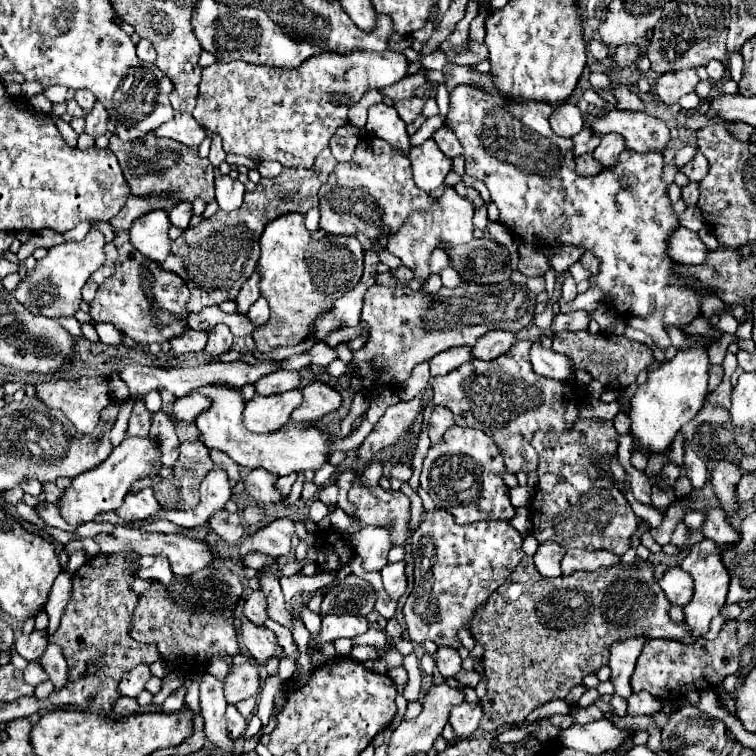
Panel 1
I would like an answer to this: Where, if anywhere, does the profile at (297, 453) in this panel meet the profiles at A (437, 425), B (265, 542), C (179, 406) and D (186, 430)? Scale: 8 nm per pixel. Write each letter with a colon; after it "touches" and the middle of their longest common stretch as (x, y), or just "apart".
A: apart
B: apart
C: touches (208, 408)
D: touches (200, 432)

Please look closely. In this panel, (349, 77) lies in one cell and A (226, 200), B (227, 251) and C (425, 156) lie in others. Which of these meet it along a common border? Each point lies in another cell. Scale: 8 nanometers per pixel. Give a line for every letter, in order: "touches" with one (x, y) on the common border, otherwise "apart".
A: apart
B: touches (313, 163)
C: apart

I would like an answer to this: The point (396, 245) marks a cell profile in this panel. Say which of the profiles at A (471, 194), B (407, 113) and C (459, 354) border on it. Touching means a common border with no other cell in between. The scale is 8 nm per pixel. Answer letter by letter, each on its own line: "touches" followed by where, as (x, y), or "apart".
A: touches (464, 197)
B: apart
C: apart

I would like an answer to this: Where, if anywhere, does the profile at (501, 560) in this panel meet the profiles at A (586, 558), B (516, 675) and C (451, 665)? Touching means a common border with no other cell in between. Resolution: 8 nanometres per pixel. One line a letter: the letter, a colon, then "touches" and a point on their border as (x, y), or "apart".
A: apart
B: touches (494, 590)
C: touches (447, 646)

